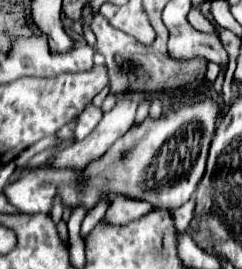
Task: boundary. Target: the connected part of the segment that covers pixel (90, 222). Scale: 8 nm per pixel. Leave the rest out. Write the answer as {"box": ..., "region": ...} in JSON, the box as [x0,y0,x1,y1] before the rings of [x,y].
{"box":[81,197,110,237],"region":[[[101,197],[99,202],[86,215],[81,224],[81,237],[89,235],[89,231],[99,223],[99,219],[104,217],[110,203],[105,197]]]}

